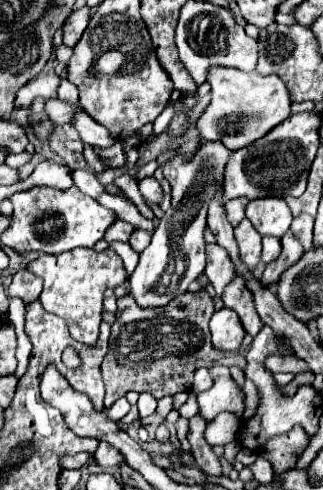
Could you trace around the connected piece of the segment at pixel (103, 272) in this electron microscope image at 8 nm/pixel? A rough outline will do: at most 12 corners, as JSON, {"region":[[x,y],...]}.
{"region":[[78,247],[41,255],[41,305],[95,347],[107,287],[125,283],[121,257]]}

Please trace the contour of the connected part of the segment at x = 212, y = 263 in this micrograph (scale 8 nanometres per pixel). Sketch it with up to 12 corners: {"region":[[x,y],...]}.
{"region":[[207,245],[207,279],[217,295],[235,279],[221,245]]}

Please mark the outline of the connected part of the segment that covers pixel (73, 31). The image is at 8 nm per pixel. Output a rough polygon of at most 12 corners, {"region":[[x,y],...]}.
{"region":[[89,7],[75,9],[63,25],[63,43],[75,47],[87,29]]}

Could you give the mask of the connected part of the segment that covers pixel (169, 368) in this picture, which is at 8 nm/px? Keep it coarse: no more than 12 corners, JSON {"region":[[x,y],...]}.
{"region":[[117,299],[105,407],[189,391],[199,367],[239,367],[209,339],[213,301]]}

